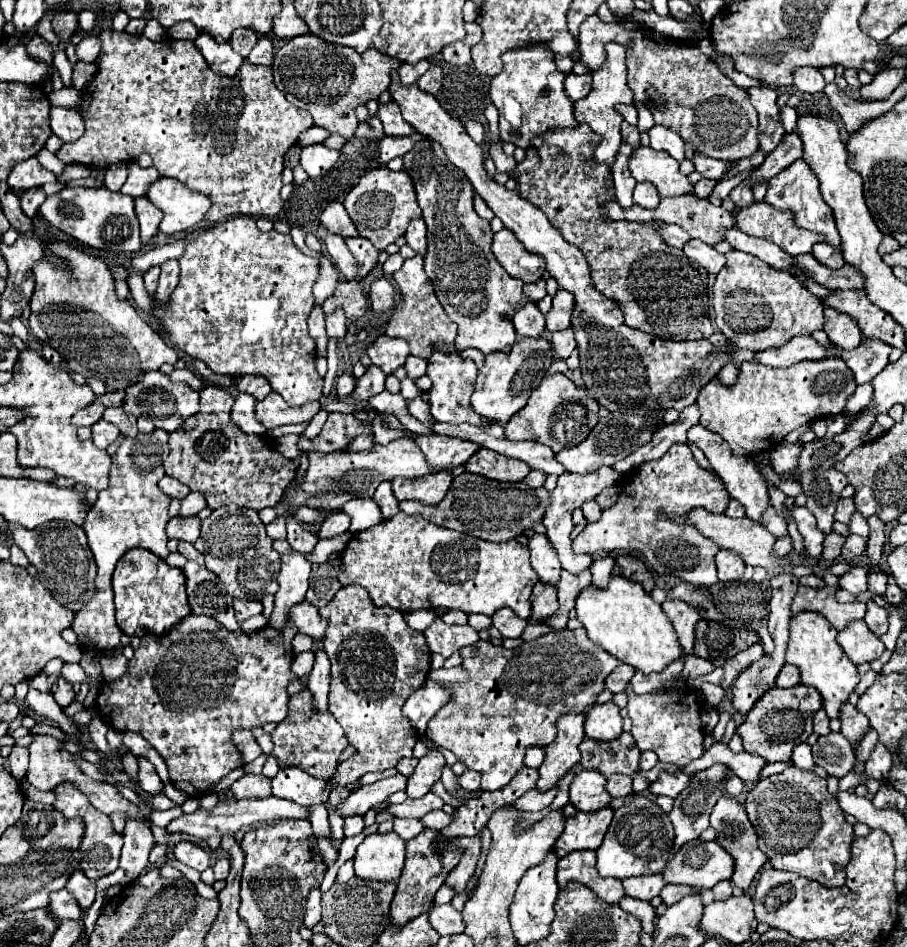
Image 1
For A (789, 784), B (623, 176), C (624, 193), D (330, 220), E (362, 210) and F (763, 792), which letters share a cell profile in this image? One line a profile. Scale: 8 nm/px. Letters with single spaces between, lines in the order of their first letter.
A F
B C
D
E

